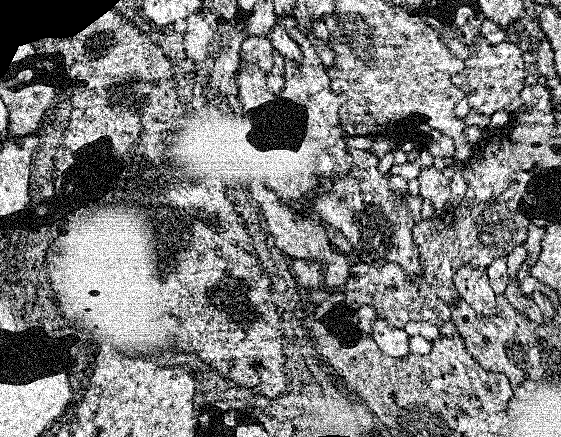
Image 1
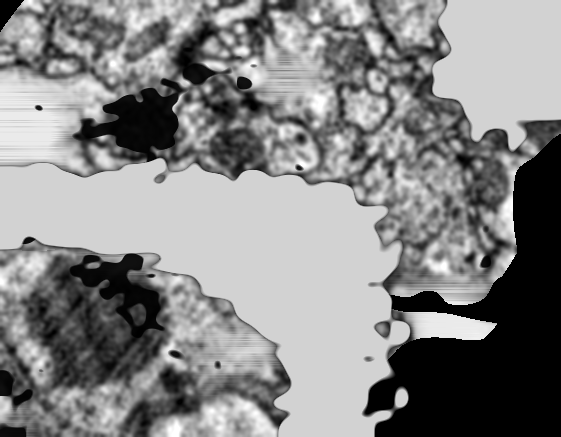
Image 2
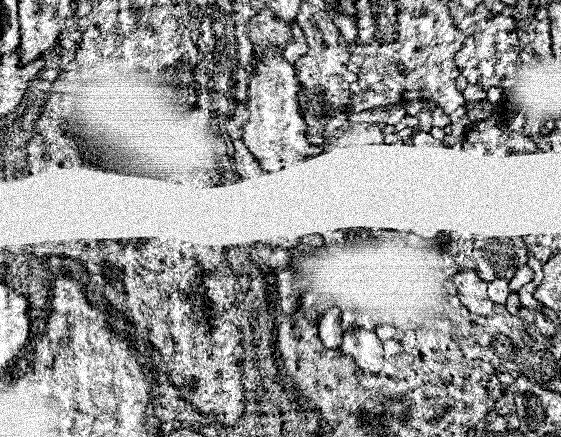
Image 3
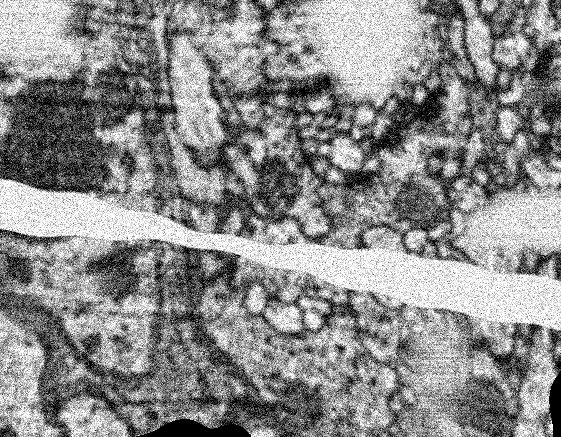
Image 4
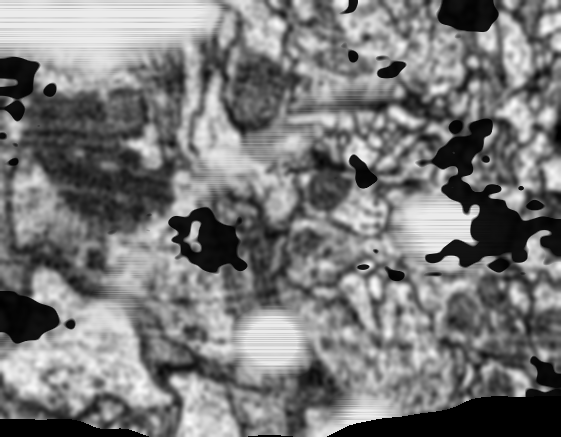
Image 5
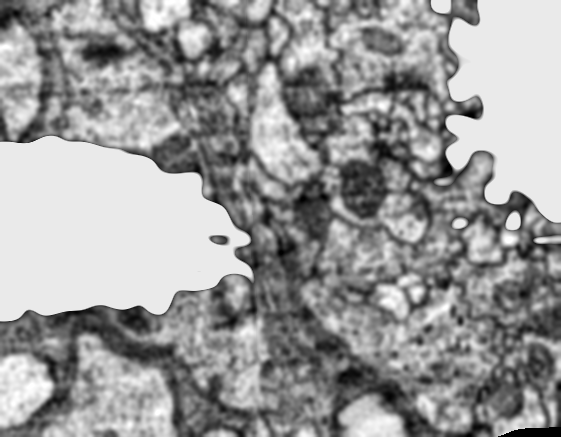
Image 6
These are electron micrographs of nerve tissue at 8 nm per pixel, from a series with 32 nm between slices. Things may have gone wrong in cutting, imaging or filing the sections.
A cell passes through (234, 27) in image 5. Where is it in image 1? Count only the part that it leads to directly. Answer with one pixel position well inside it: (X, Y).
(275, 84)

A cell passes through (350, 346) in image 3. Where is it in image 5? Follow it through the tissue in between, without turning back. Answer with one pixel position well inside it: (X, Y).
(355, 292)

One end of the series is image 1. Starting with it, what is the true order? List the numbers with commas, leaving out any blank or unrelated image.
1, 4, 3, 6, 2, 5

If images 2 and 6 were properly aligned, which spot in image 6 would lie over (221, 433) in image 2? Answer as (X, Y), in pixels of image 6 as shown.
(125, 388)

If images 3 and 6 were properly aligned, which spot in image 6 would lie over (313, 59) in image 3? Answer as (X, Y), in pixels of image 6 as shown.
(296, 43)

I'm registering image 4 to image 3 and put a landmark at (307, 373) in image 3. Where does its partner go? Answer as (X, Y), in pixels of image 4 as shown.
(231, 334)

